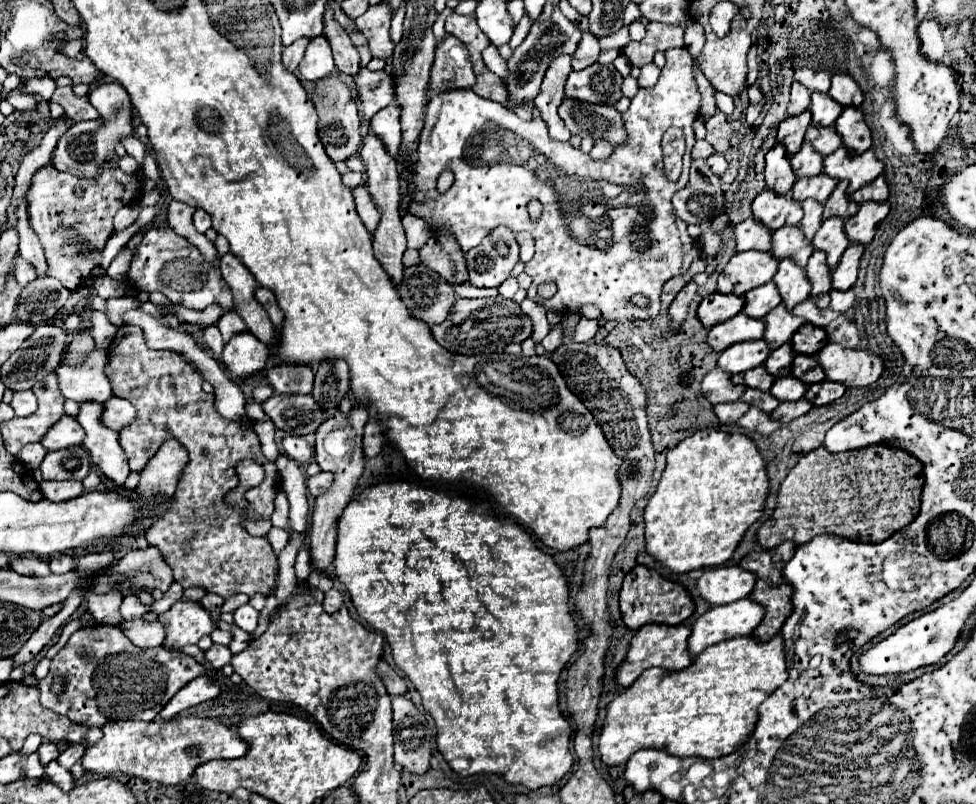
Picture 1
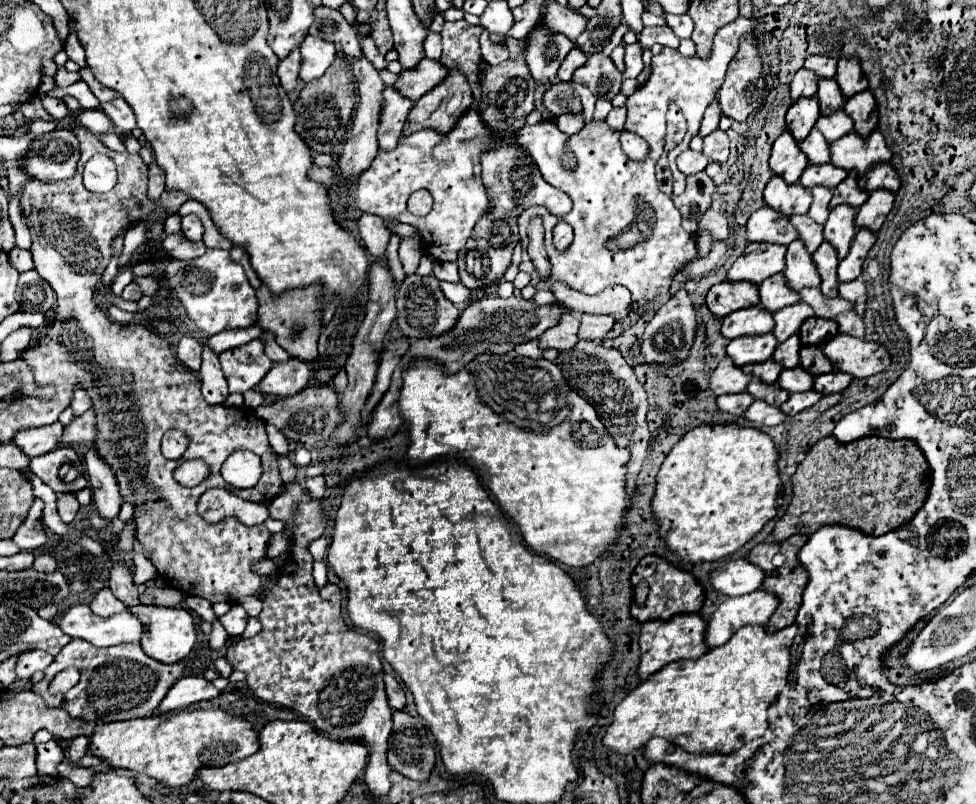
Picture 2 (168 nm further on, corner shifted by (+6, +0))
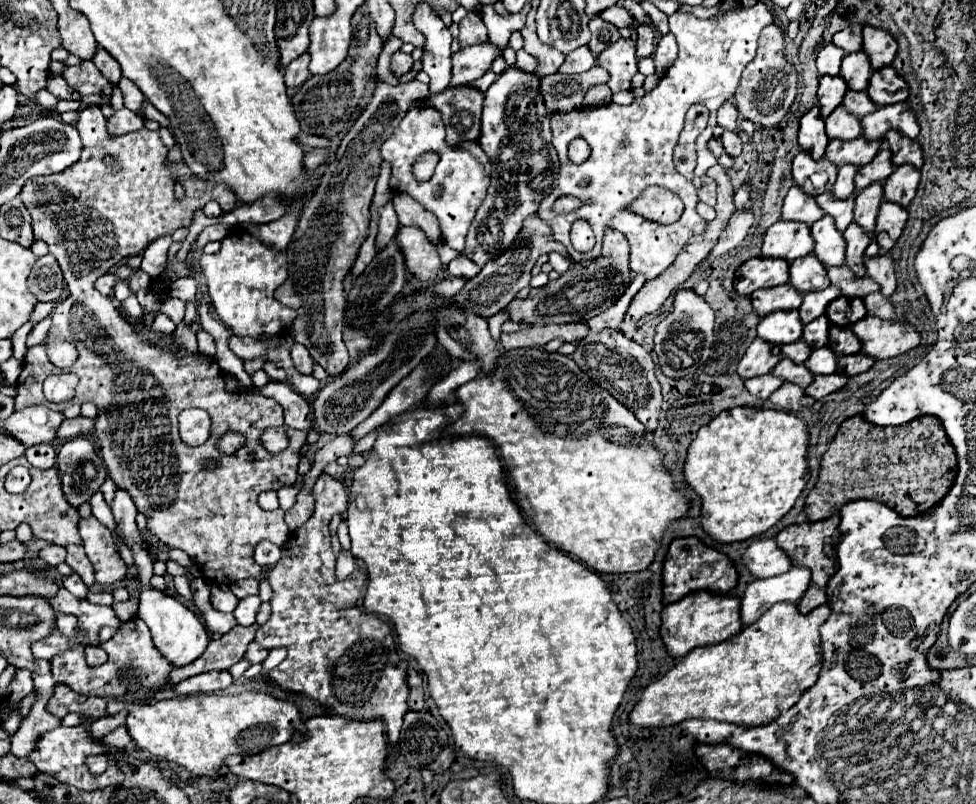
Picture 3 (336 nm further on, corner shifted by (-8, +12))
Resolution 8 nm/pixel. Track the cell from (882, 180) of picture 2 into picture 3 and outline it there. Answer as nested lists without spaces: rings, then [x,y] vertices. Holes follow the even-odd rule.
[[[890,129],[890,133],[886,133],[886,141],[890,143],[894,165],[912,163],[914,167],[922,167],[922,147],[918,141],[914,141],[914,139],[910,141],[894,129]]]

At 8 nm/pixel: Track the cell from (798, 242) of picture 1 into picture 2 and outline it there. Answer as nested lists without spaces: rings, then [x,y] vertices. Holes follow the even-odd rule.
[[[792,215],[790,223],[796,227],[798,231],[798,239],[804,243],[808,253],[814,253],[816,247],[820,247],[820,243],[824,241],[822,237],[822,225],[814,223],[808,215]]]

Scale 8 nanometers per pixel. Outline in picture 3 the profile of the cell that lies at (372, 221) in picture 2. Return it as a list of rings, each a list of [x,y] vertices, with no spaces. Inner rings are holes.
[[[400,227],[394,237],[402,243],[402,253],[406,255],[408,271],[420,281],[440,281],[442,279],[442,263],[436,253],[436,245],[418,231],[418,227]]]

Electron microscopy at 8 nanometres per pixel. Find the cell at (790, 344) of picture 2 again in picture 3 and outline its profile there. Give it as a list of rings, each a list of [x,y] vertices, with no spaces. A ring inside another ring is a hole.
[[[822,315],[822,317],[814,319],[812,323],[808,323],[804,327],[802,339],[806,339],[806,343],[810,343],[812,347],[826,347],[826,343],[828,343],[828,329],[830,329],[828,317]]]

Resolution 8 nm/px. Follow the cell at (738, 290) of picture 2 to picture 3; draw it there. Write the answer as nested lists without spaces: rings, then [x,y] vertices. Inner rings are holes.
[[[754,257],[748,259],[738,271],[736,271],[736,291],[740,295],[752,295],[758,289],[764,287],[776,287],[788,281],[788,265],[784,259],[766,259],[766,257]]]

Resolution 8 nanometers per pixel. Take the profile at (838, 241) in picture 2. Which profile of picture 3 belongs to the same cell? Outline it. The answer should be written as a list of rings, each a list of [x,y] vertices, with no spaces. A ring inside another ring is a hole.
[[[874,183],[866,189],[862,189],[856,197],[854,221],[870,233],[876,227],[876,217],[878,217],[878,209],[880,209],[880,203],[882,203],[882,195],[884,195],[882,183]]]

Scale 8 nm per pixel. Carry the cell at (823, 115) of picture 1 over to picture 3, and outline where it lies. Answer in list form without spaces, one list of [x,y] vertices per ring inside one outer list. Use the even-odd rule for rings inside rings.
[[[860,49],[860,51],[848,53],[848,55],[844,57],[840,75],[846,79],[846,83],[848,83],[850,89],[862,91],[862,89],[868,87],[868,81],[870,81],[872,71],[874,71],[874,69],[870,67],[868,55],[864,53],[864,49]]]

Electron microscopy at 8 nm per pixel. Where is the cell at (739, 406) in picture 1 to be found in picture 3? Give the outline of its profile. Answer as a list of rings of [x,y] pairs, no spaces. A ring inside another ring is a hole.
[[[772,373],[762,375],[762,377],[752,377],[752,379],[746,379],[746,381],[744,381],[746,389],[748,389],[754,397],[760,397],[760,399],[764,399],[764,401],[766,401],[782,383],[784,383],[784,381],[778,379],[778,377],[774,377]]]

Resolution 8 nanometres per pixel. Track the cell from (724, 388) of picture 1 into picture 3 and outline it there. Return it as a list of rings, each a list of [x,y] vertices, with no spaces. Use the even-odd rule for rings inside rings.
[[[756,337],[754,343],[748,347],[746,355],[742,357],[742,361],[738,363],[738,375],[742,375],[742,379],[766,375],[772,371],[772,367],[776,367],[780,359],[782,355],[774,355],[770,343]]]

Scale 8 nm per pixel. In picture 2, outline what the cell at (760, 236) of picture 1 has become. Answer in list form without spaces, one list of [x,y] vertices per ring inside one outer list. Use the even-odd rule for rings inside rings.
[[[770,207],[754,211],[746,223],[748,243],[776,243],[788,245],[796,239],[796,229],[788,223],[788,217],[776,215]]]

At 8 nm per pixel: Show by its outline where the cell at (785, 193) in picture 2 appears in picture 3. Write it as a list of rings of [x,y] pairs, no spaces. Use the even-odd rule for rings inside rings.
[[[800,151],[796,157],[794,157],[794,163],[792,163],[792,177],[794,177],[794,183],[798,183],[800,187],[804,187],[806,193],[810,195],[818,195],[822,193],[824,189],[816,189],[810,181],[810,175],[812,173],[818,173],[818,171],[826,171],[828,173],[828,189],[834,185],[836,181],[836,175],[838,175],[838,167],[828,161],[826,157],[822,157],[820,161],[814,161],[812,155],[808,151]]]

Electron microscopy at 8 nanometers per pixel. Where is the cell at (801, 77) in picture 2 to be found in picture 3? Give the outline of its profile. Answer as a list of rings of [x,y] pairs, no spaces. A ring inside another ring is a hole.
[[[828,43],[826,47],[822,47],[822,51],[818,53],[816,65],[818,65],[818,73],[820,75],[838,75],[840,73],[840,63],[842,63],[844,51],[840,47],[836,47],[834,43]]]

